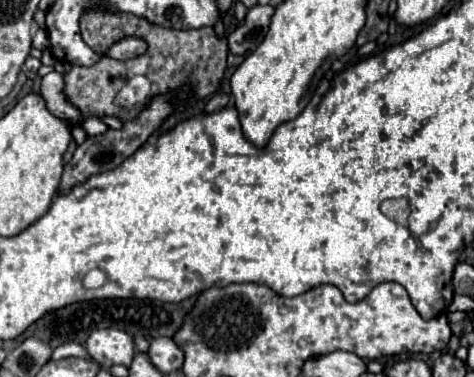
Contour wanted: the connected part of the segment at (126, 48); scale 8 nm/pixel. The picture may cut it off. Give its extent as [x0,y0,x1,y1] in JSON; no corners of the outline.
[107,37,147,59]

